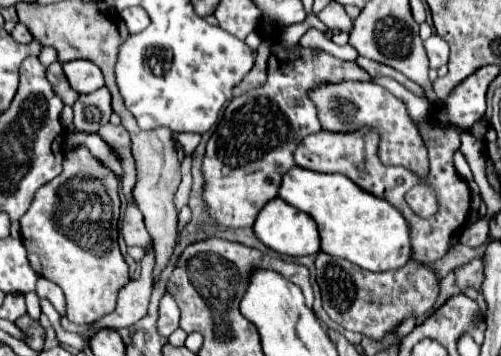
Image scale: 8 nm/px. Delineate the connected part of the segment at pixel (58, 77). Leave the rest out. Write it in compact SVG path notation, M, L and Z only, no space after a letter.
M54 62L54 64L50 64L48 66L48 70L46 70L46 78L48 78L48 82L52 84L52 88L54 88L54 92L62 98L62 102L64 104L68 104L68 106L72 106L76 100L78 100L78 92L74 92L72 90L72 86L68 84L68 80L66 80L66 74L64 74L64 70L62 70L62 64L60 62Z

